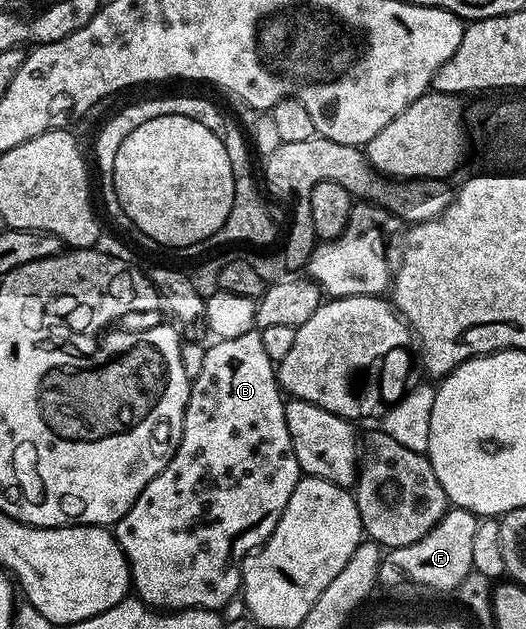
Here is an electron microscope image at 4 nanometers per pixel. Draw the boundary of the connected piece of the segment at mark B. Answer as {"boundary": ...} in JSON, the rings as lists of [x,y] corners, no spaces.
{"boundary":[[[251,329],[243,336],[235,336],[231,340],[217,340],[212,344],[214,346],[210,345],[205,351],[203,368],[200,369],[199,376],[191,379],[189,399],[183,416],[181,443],[175,456],[171,456],[167,468],[163,468],[163,472],[159,472],[159,476],[155,476],[155,480],[151,480],[151,484],[147,484],[147,488],[143,488],[143,492],[139,492],[139,500],[135,500],[135,504],[119,519],[115,527],[116,540],[121,546],[121,551],[129,560],[129,576],[136,597],[140,598],[146,606],[156,608],[161,612],[224,611],[224,606],[233,597],[238,597],[241,588],[240,565],[229,566],[229,561],[232,558],[240,559],[264,544],[278,524],[279,516],[283,516],[283,508],[287,508],[287,500],[291,500],[291,492],[295,492],[295,488],[303,476],[299,468],[299,460],[295,456],[291,444],[291,432],[287,432],[286,399],[283,397],[281,387],[277,385],[275,364],[263,349],[260,333],[256,329]]]}

